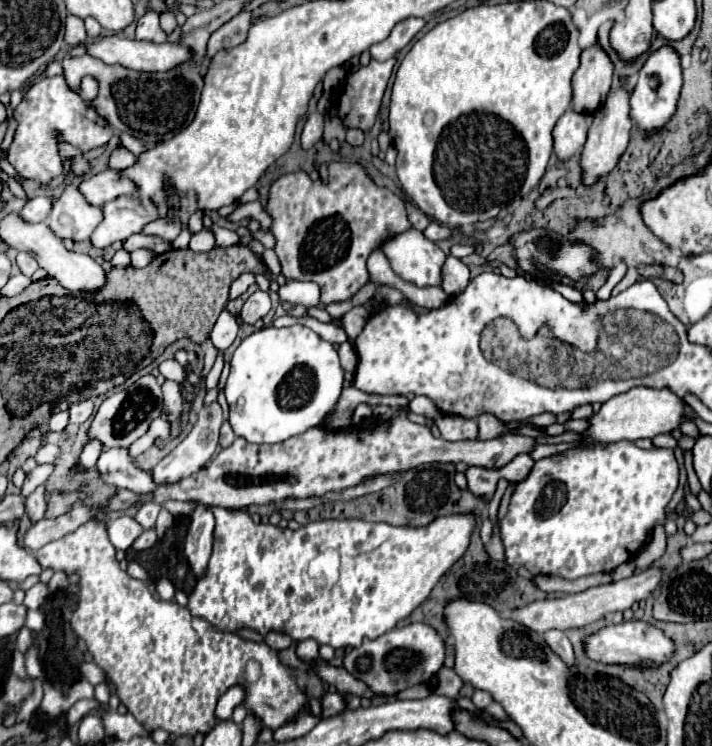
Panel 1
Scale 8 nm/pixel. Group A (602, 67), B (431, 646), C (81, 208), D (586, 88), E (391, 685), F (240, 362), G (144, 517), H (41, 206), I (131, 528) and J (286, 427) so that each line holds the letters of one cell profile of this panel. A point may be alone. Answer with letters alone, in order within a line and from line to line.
A D
B E
C
F J
G
H
I

